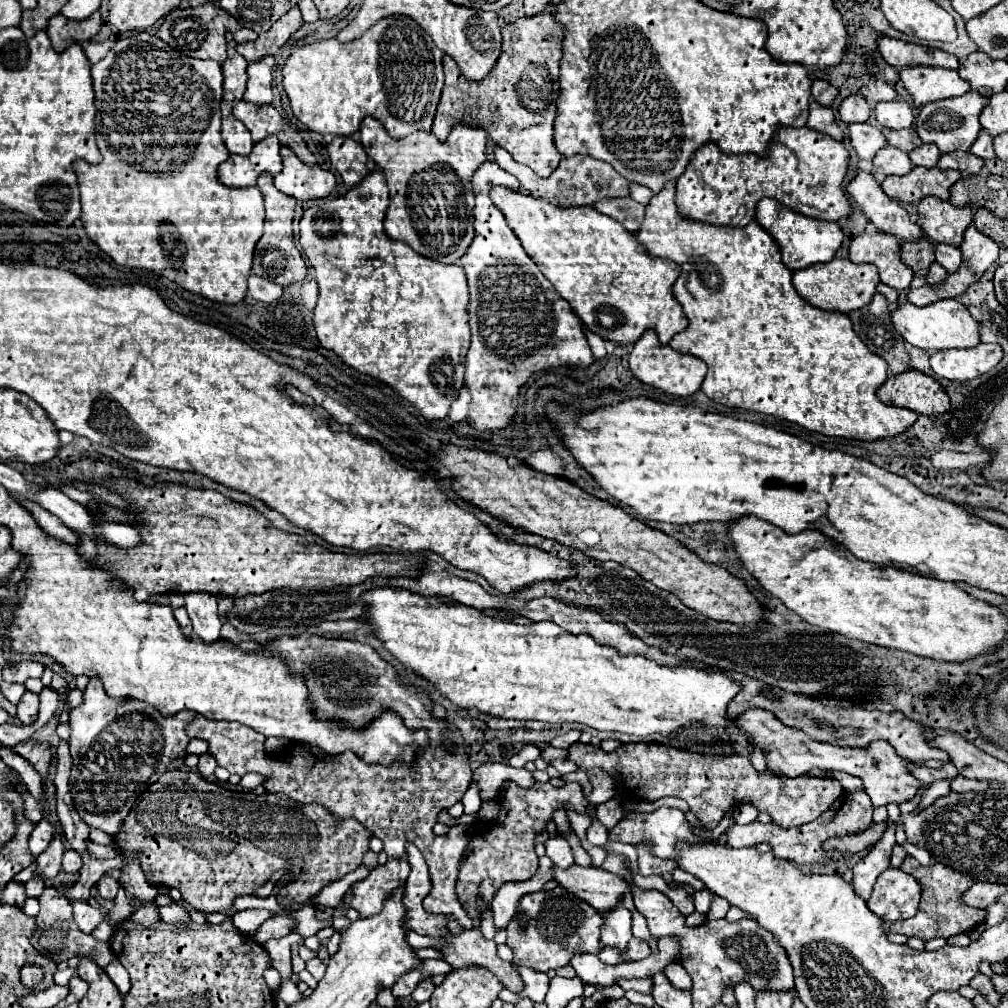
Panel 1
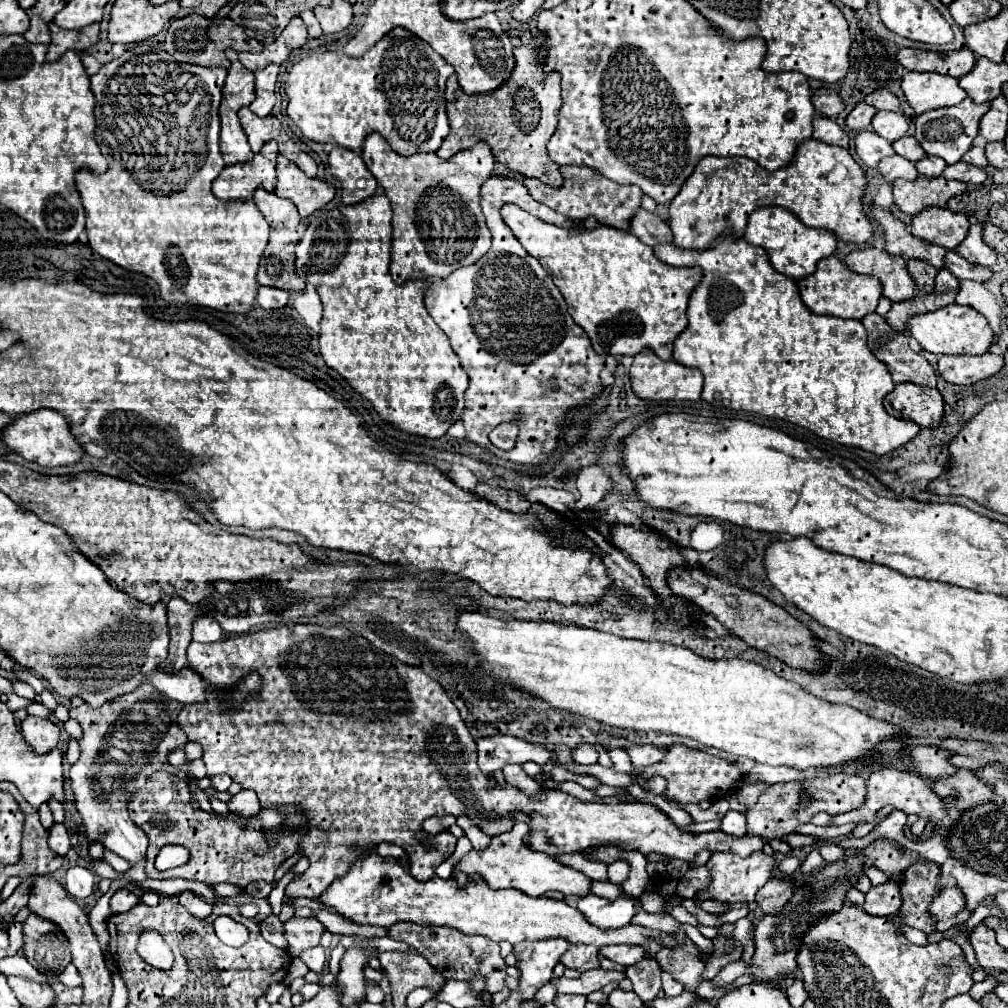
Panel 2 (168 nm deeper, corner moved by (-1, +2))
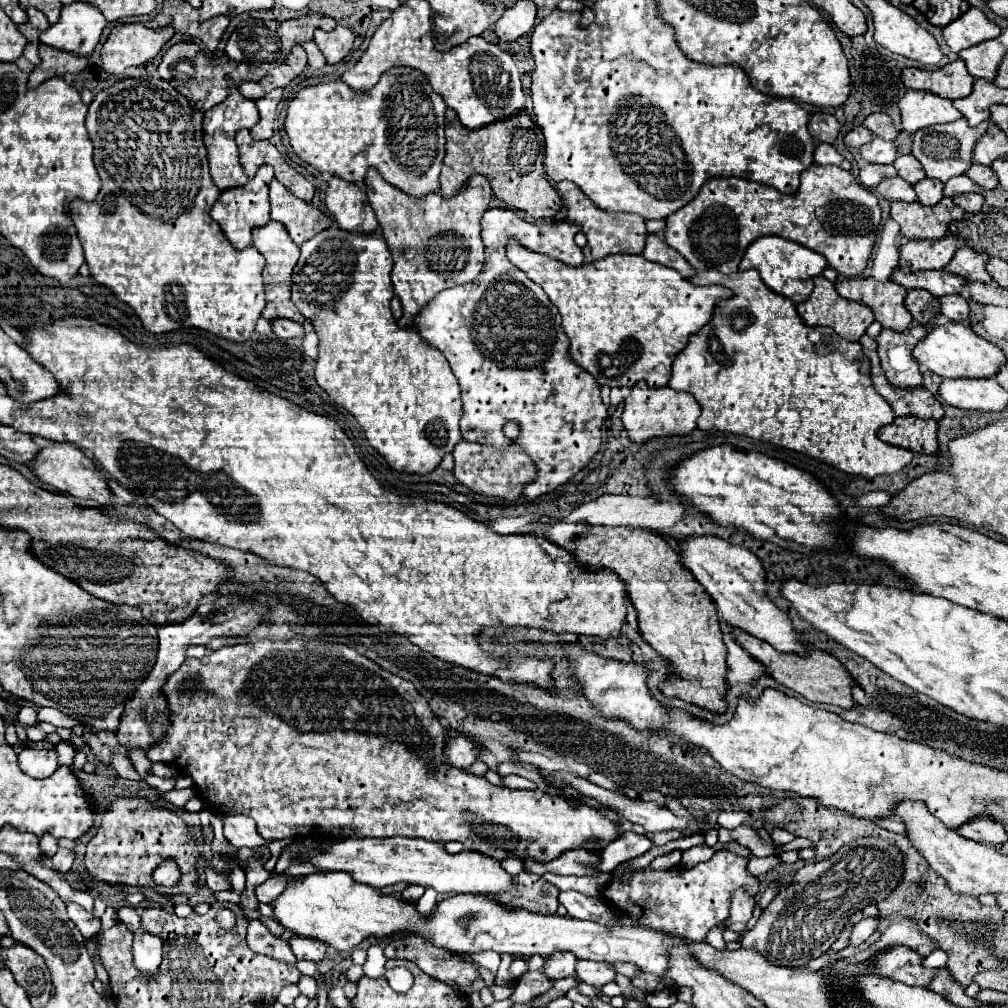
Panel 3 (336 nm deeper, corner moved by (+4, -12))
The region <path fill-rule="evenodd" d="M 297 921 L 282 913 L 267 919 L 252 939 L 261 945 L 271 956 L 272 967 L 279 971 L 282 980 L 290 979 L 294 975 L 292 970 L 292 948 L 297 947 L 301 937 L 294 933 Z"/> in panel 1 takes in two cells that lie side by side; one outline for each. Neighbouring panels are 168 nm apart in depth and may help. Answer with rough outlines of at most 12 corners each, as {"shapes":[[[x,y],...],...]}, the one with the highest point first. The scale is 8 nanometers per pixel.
{"shapes":[[[282,913],[267,919],[252,939],[261,945],[291,934],[297,921]],[[292,932],[264,944],[282,980],[294,975],[292,948],[301,937]]]}

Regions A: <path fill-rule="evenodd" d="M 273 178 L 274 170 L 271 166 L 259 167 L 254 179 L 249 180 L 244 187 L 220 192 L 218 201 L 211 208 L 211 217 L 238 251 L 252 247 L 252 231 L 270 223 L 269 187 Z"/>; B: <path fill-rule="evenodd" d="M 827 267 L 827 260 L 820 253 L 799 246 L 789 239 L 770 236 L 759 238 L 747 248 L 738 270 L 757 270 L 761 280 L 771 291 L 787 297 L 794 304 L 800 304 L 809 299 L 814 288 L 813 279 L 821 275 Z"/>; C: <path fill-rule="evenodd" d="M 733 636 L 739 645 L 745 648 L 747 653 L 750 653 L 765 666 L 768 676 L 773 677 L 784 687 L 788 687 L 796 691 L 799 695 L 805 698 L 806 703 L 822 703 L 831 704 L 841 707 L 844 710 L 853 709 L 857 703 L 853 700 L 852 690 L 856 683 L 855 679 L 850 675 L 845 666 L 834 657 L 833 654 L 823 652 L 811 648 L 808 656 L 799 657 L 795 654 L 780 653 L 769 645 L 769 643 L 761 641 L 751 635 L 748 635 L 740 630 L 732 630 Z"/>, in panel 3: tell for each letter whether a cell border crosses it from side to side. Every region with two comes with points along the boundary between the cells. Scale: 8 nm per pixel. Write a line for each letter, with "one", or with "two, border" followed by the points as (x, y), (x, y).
A: one
B: one
C: one

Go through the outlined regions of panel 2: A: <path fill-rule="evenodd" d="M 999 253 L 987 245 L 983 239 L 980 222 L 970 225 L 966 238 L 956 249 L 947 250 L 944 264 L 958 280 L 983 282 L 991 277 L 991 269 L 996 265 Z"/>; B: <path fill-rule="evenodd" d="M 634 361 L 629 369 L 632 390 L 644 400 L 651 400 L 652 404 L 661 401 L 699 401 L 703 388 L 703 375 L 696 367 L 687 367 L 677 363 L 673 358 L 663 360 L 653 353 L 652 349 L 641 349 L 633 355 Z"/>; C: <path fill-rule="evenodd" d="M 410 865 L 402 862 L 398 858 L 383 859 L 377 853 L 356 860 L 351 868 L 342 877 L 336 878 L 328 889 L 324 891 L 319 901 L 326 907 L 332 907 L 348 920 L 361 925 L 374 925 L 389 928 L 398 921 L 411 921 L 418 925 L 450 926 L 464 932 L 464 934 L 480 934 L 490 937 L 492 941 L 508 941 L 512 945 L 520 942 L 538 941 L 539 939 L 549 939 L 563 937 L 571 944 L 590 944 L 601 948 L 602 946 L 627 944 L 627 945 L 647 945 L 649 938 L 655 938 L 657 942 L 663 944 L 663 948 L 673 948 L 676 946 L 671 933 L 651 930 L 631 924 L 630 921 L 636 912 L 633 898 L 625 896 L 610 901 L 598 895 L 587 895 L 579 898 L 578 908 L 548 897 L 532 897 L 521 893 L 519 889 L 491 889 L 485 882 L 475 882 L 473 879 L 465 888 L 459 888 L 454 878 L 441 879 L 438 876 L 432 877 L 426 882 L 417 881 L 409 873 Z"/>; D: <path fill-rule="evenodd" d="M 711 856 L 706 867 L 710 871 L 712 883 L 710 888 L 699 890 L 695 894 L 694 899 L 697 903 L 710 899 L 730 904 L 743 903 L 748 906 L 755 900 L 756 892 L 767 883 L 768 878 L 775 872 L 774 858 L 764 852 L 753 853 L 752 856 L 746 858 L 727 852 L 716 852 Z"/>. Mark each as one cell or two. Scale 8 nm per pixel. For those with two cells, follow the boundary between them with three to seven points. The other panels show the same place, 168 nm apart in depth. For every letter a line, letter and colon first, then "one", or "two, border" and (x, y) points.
A: two, border (953, 250), (973, 264), (989, 268)
B: one
C: two, border (576, 908), (589, 923), (604, 930), (630, 924)
D: one

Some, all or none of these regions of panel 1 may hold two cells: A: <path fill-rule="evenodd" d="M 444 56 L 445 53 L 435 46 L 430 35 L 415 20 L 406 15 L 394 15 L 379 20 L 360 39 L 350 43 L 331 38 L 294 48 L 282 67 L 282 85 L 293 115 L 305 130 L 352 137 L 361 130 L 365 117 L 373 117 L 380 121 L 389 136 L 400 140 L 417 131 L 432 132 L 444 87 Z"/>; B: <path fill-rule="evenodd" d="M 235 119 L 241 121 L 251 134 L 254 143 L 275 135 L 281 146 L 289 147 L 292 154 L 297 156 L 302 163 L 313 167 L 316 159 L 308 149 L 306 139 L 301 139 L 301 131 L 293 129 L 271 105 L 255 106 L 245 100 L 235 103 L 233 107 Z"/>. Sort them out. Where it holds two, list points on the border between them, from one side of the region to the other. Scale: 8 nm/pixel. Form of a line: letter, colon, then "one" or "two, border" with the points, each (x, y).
A: one
B: one

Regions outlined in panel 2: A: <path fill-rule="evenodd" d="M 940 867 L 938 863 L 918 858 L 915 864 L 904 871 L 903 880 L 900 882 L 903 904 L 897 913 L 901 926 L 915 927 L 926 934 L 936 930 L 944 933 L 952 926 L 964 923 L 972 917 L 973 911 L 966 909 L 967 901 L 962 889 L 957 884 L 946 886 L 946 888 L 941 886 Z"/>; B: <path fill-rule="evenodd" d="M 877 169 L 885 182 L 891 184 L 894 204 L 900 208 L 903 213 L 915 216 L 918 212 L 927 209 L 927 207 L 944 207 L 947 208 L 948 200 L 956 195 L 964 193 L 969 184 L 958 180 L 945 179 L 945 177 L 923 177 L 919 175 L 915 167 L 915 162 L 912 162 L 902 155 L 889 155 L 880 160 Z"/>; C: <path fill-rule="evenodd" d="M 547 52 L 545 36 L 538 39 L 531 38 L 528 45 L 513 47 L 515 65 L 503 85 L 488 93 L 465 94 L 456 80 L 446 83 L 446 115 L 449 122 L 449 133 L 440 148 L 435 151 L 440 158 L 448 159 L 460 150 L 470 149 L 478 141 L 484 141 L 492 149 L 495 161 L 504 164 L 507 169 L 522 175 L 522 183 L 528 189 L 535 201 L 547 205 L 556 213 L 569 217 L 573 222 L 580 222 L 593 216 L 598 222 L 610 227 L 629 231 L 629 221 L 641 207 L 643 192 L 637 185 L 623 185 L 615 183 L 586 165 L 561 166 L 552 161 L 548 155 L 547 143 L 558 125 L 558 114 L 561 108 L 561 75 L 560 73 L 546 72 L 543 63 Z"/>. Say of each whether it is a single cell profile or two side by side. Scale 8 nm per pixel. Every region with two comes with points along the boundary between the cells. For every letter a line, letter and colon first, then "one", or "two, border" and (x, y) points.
A: two, border (943, 888), (929, 904), (929, 910), (935, 917), (937, 929)
B: two, border (919, 175), (912, 180), (900, 177), (895, 178), (890, 183)
C: two, border (561, 166), (562, 182), (555, 187), (533, 176), (523, 176)

